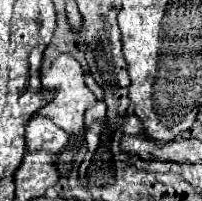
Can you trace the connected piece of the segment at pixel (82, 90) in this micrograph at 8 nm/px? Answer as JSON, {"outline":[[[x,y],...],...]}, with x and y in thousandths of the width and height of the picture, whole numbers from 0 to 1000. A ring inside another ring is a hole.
{"outline":[[[302,269],[262,299],[252,338],[203,378],[203,408],[213,408],[213,438],[223,448],[272,448],[272,488],[213,527],[193,547],[193,567],[233,577],[243,597],[262,597],[282,627],[302,627],[312,647],[332,657],[361,657],[361,667],[391,667],[421,617],[411,617],[411,567],[421,567],[421,537],[470,517],[470,478],[460,458],[421,428],[421,398],[411,398],[411,338],[401,318],[351,279],[351,269]]]}

